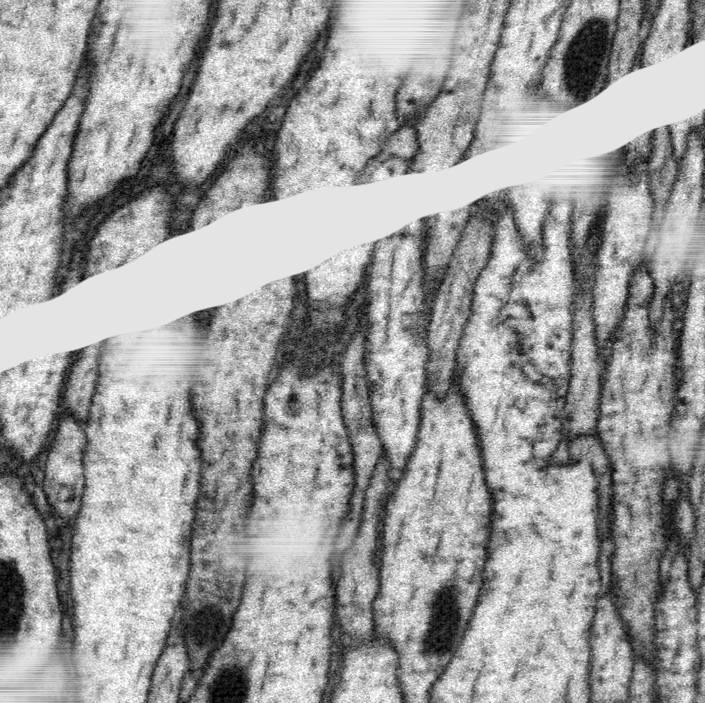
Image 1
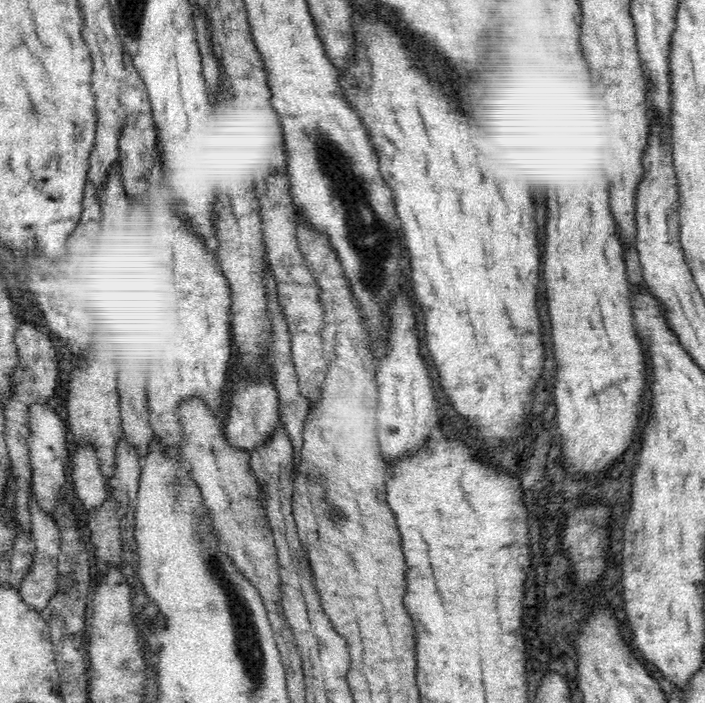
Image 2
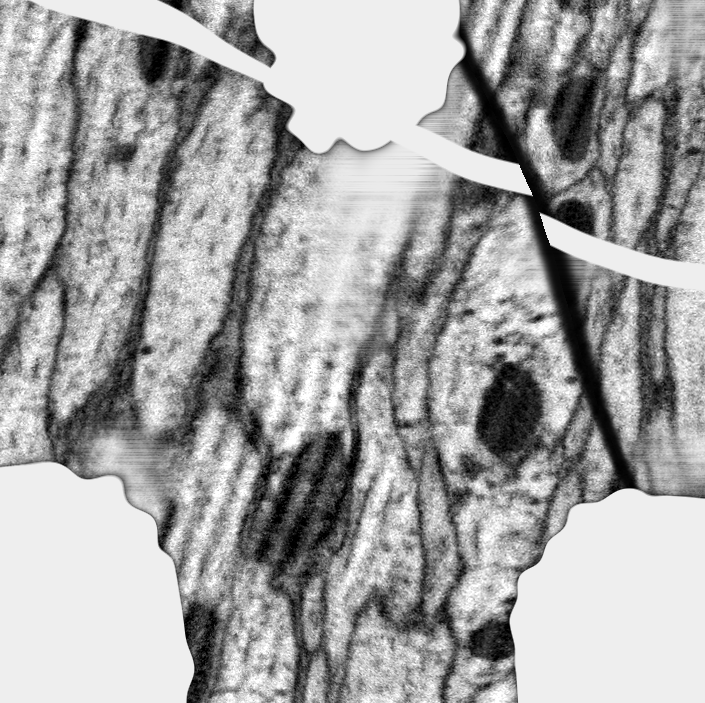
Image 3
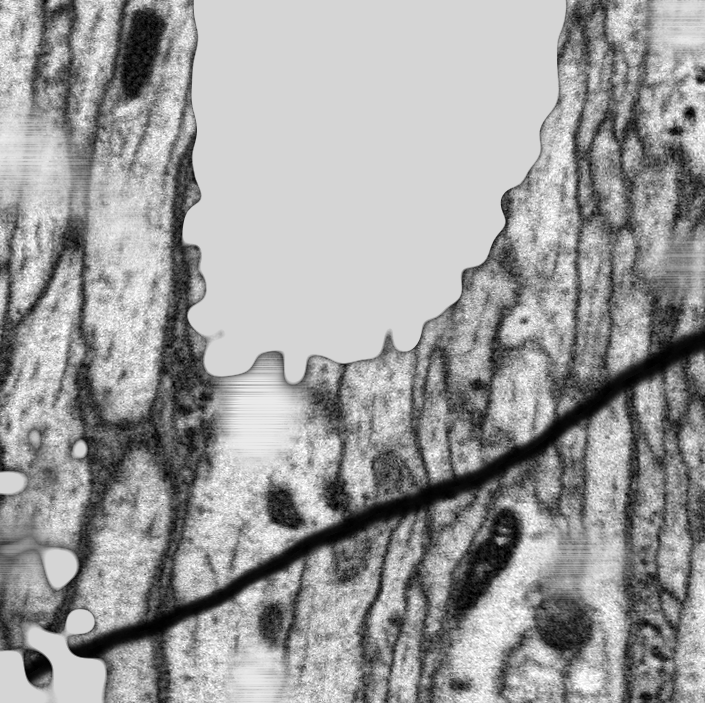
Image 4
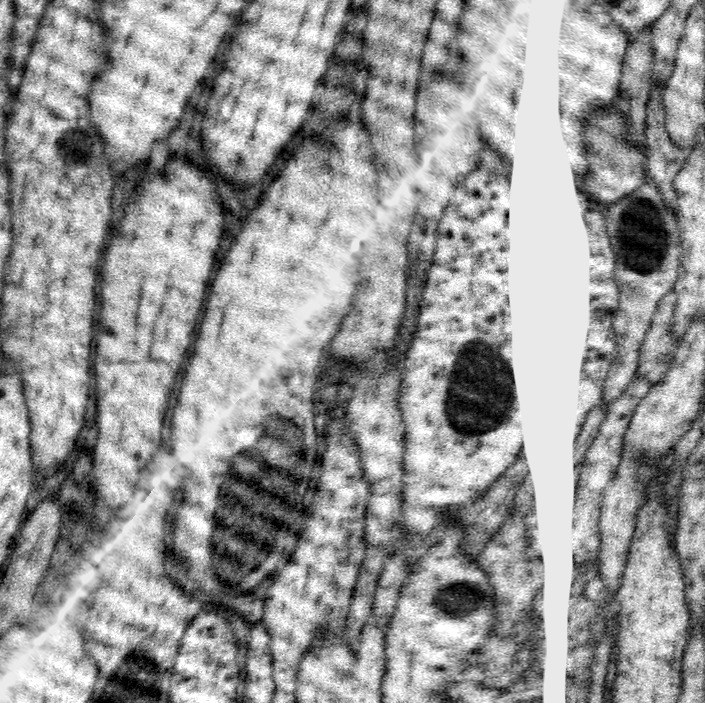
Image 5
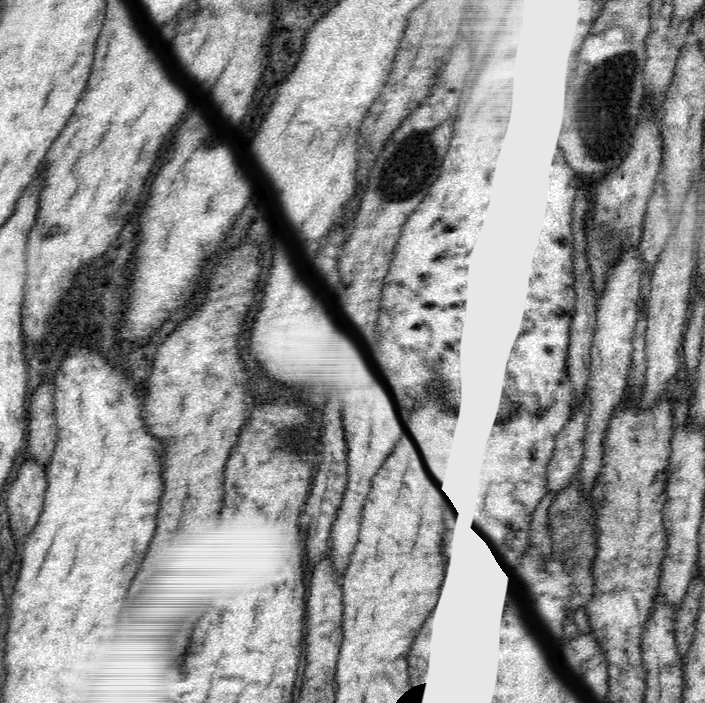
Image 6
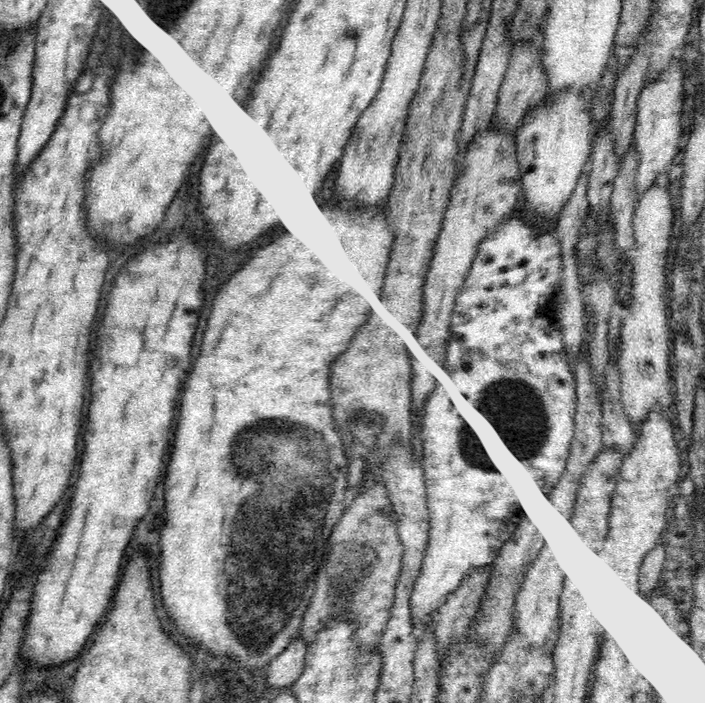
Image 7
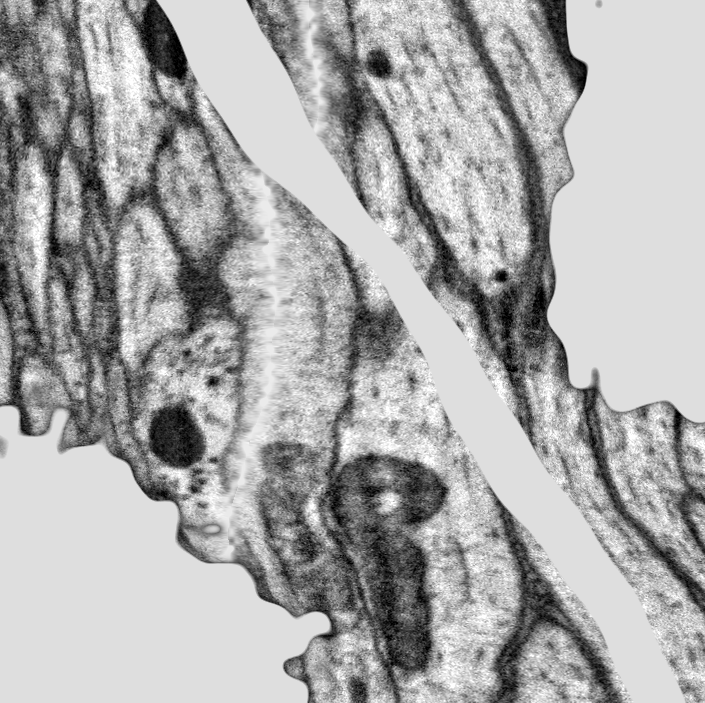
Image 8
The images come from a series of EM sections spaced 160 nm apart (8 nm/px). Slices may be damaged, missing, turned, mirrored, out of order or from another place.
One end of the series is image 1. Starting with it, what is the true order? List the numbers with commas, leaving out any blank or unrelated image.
1, 6, 3, 5, 7, 8, 4, 2

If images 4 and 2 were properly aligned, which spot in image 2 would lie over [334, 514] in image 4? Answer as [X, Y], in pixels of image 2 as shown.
[384, 498]

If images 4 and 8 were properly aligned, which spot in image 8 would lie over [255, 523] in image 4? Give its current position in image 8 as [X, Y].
[441, 523]

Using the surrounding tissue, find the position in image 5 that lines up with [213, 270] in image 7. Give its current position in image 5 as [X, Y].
[208, 268]

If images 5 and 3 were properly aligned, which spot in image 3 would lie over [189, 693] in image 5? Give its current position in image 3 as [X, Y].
[236, 694]

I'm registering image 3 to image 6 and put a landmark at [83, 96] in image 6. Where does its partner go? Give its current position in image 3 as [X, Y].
[87, 119]

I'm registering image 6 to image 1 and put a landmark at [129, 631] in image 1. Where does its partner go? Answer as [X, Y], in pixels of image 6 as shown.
[80, 596]

